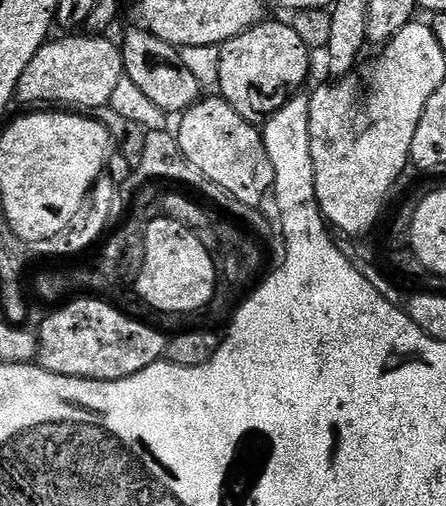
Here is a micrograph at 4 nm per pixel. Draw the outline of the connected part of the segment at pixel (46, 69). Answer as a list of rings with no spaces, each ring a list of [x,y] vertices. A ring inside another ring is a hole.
[[[64,34],[61,40],[49,39],[34,54],[30,66],[16,87],[16,100],[32,106],[67,106],[72,110],[107,109],[114,83],[114,48],[107,35]],[[84,35],[84,36],[80,36]],[[69,104],[69,105],[68,105]]]

